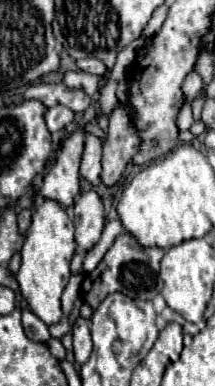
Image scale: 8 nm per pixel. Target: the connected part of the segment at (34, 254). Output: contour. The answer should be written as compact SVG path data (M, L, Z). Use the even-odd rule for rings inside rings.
M44 201L34 217L32 225L28 229L24 247L22 247L22 265L16 275L16 281L20 285L22 297L28 301L32 313L40 317L46 325L60 323L64 313L60 305L62 291L70 279L70 259L76 251L74 241L74 223L68 219L66 211L56 201Z

